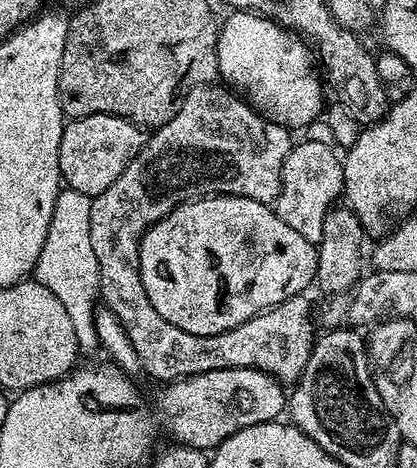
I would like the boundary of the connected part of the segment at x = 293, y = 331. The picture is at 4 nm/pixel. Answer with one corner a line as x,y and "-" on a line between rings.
218,83
201,85
187,95
180,111
176,111
168,123
157,126
149,134
136,159
128,163
124,175
120,175
120,179
116,179
108,191
93,198
92,251
96,251
100,301
112,311
112,315
116,315
116,319
120,319
120,327
124,327
136,351
143,374
146,372
161,383
181,381
184,377
217,369
258,369
279,383
294,383
301,377
316,340
314,325
310,322
309,296
289,297
284,299
284,303
273,305
248,319
240,327
211,337
197,337
188,331
180,331
180,327
172,327
172,323
168,323
168,319
164,319
156,307
152,307
144,291
138,266
138,248
146,230
156,222
163,221
177,205
185,201
194,201
197,197
247,197
265,205
277,201
282,186
284,159
292,148
290,136
292,133
287,126
266,120
229,88

